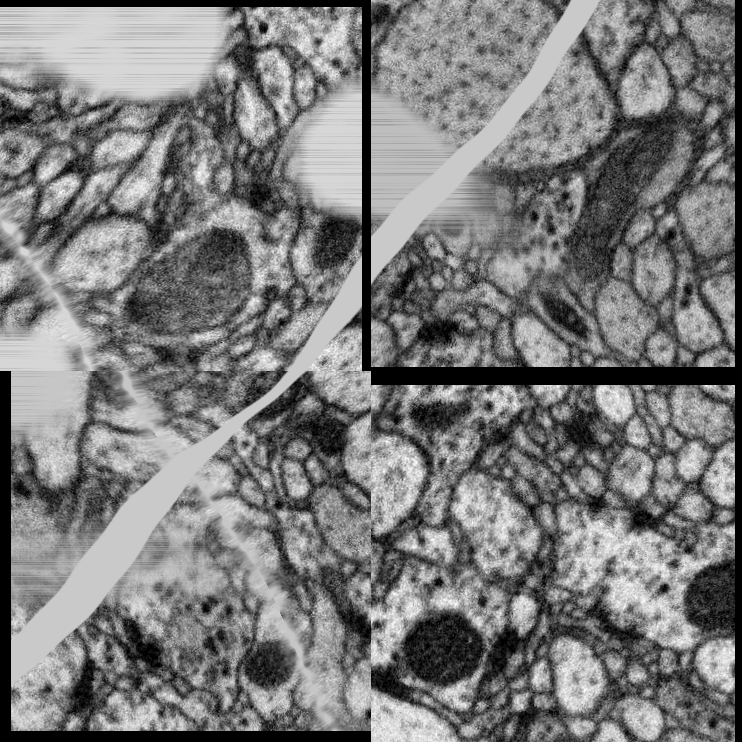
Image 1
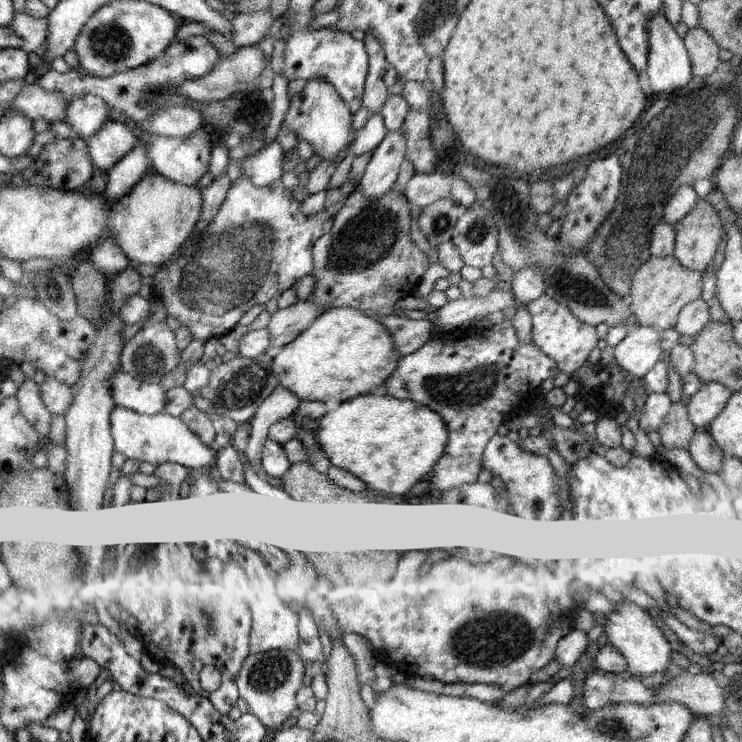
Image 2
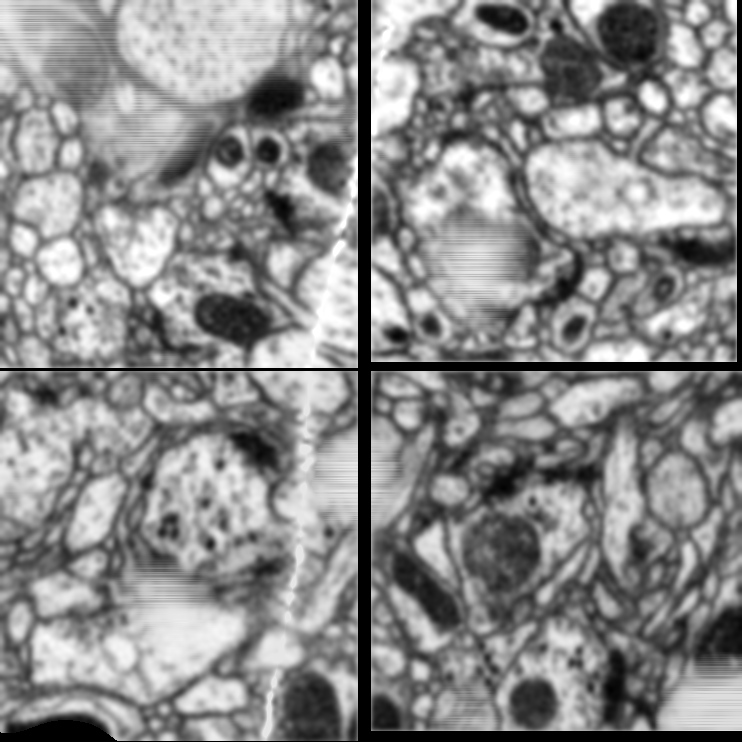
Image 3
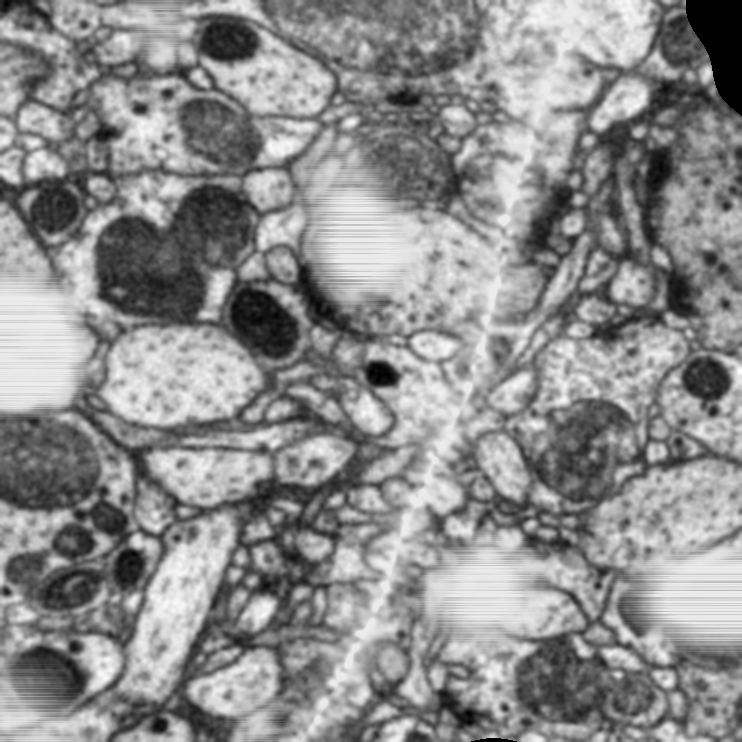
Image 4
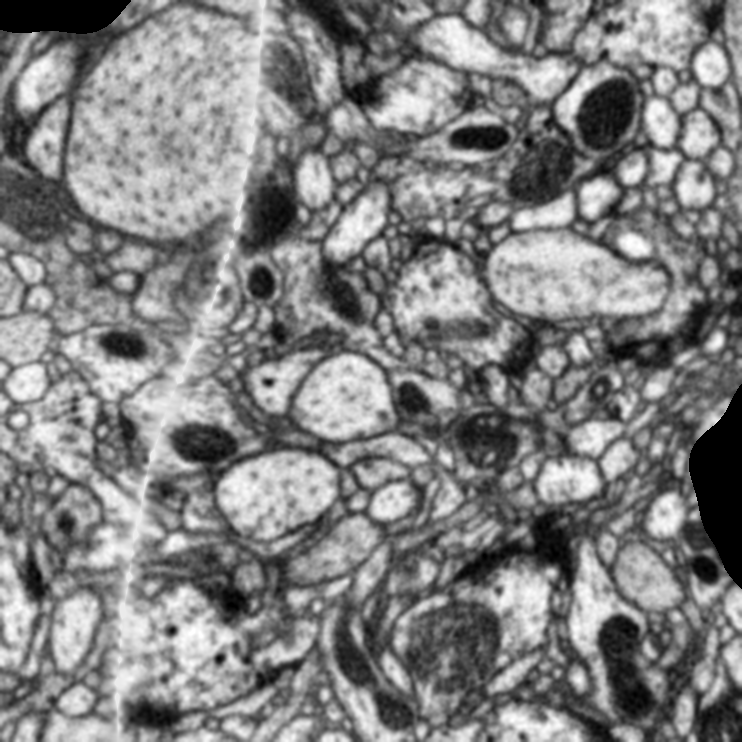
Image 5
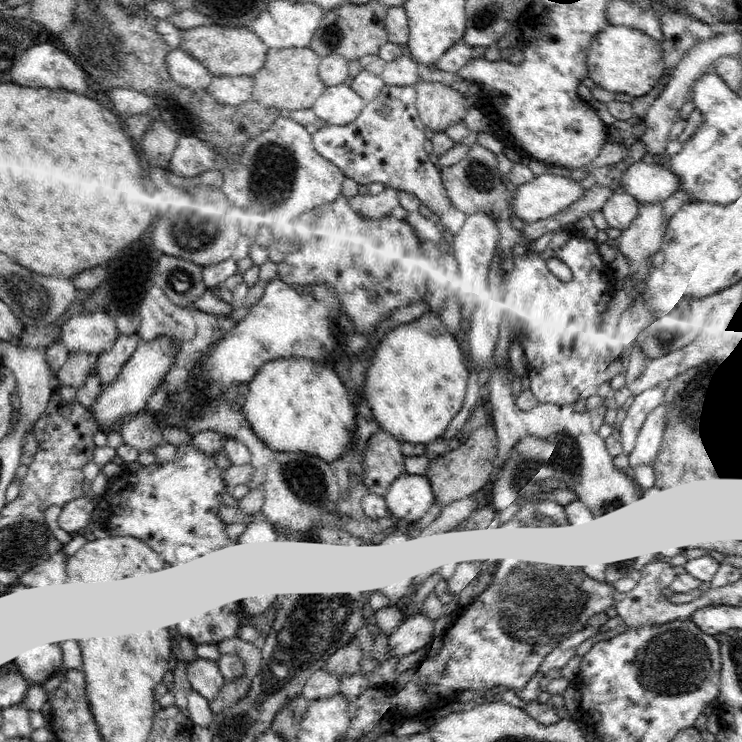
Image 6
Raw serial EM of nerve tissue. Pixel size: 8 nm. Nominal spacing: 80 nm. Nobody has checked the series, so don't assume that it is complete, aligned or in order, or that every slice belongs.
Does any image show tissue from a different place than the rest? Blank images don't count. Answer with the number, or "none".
4

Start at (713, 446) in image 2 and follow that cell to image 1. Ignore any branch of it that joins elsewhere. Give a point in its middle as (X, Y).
(694, 506)

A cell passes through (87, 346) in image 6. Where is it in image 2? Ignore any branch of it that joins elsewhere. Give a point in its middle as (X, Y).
(381, 175)

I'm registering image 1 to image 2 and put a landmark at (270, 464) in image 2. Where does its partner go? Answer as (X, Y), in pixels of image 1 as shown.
(286, 483)

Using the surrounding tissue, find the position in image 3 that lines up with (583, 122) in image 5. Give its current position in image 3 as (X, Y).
(611, 31)

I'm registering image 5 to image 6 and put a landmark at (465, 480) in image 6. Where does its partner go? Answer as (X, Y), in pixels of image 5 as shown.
(355, 553)

